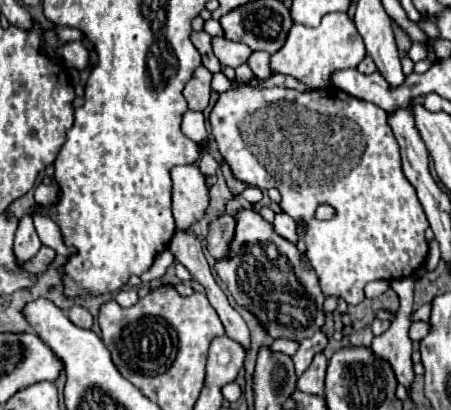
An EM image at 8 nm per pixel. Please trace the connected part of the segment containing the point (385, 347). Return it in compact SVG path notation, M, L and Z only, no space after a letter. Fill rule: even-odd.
M425 266L419 268L413 276L393 280L391 288L399 294L401 306L391 322L391 326L381 334L375 336L371 342L371 350L379 356L391 362L395 376L399 384L411 386L413 382L413 364L411 364L411 338L409 338L409 326L413 322L413 286L415 286L415 276L423 276L427 270Z

